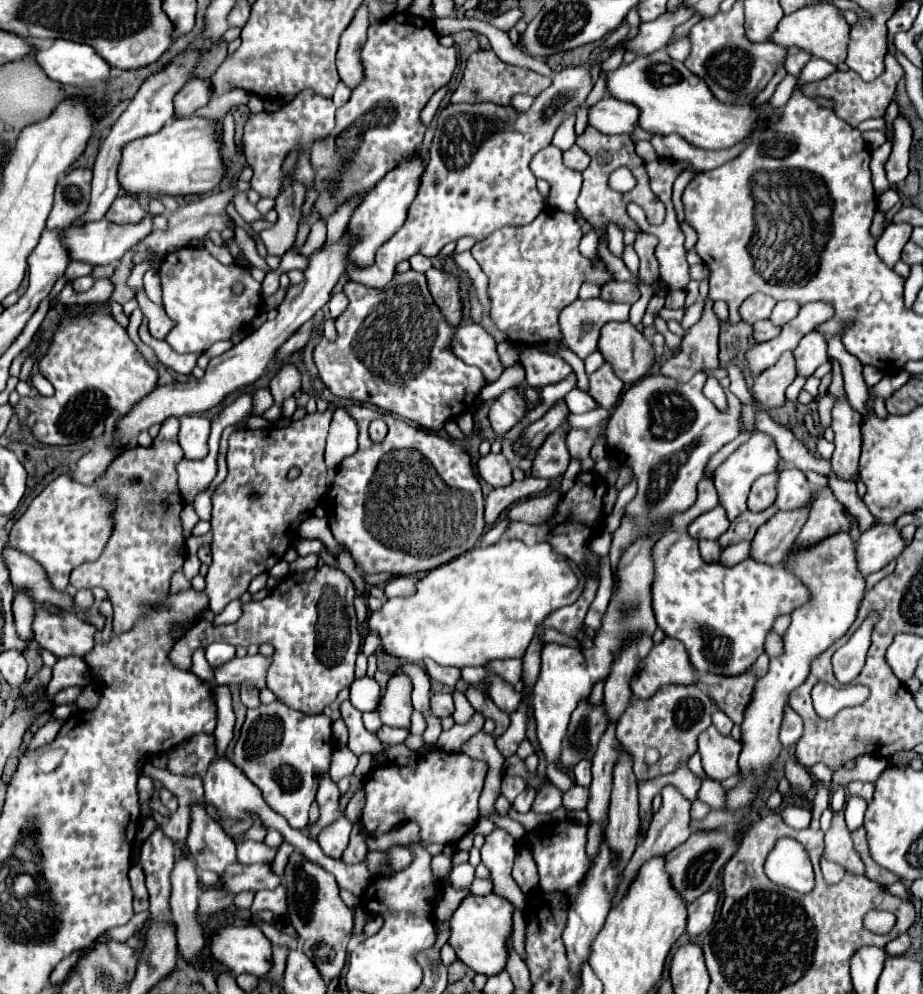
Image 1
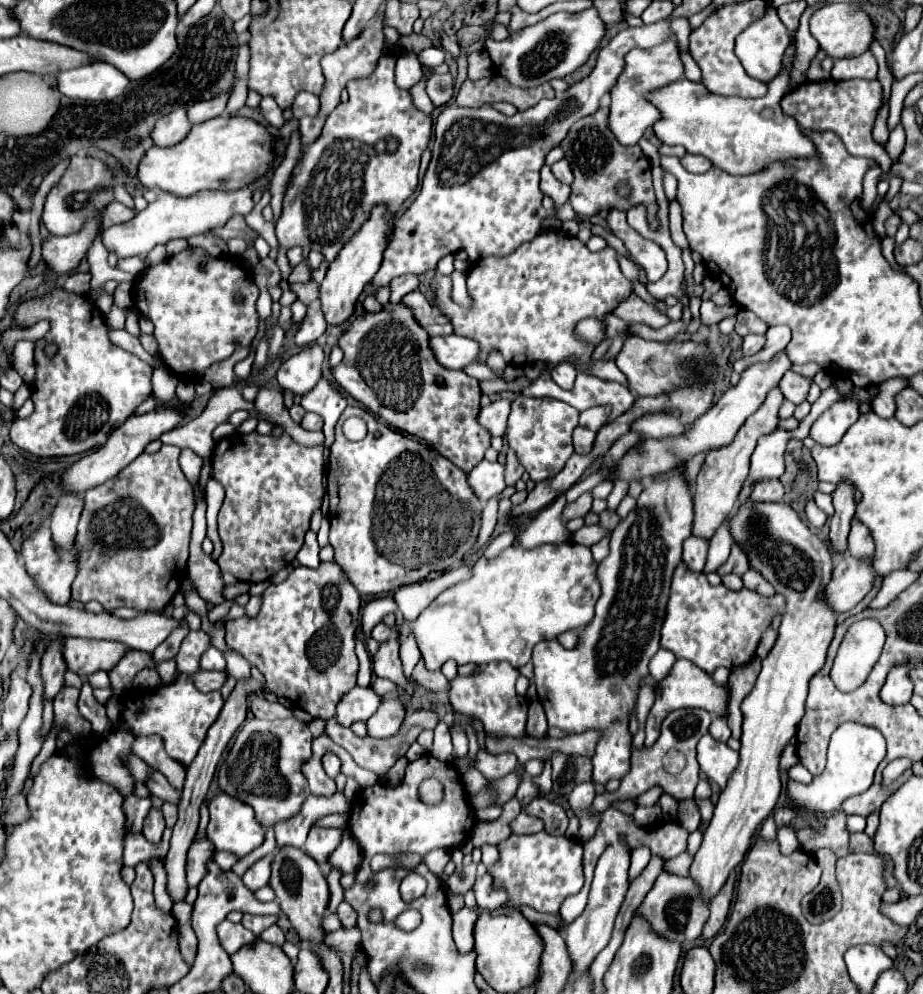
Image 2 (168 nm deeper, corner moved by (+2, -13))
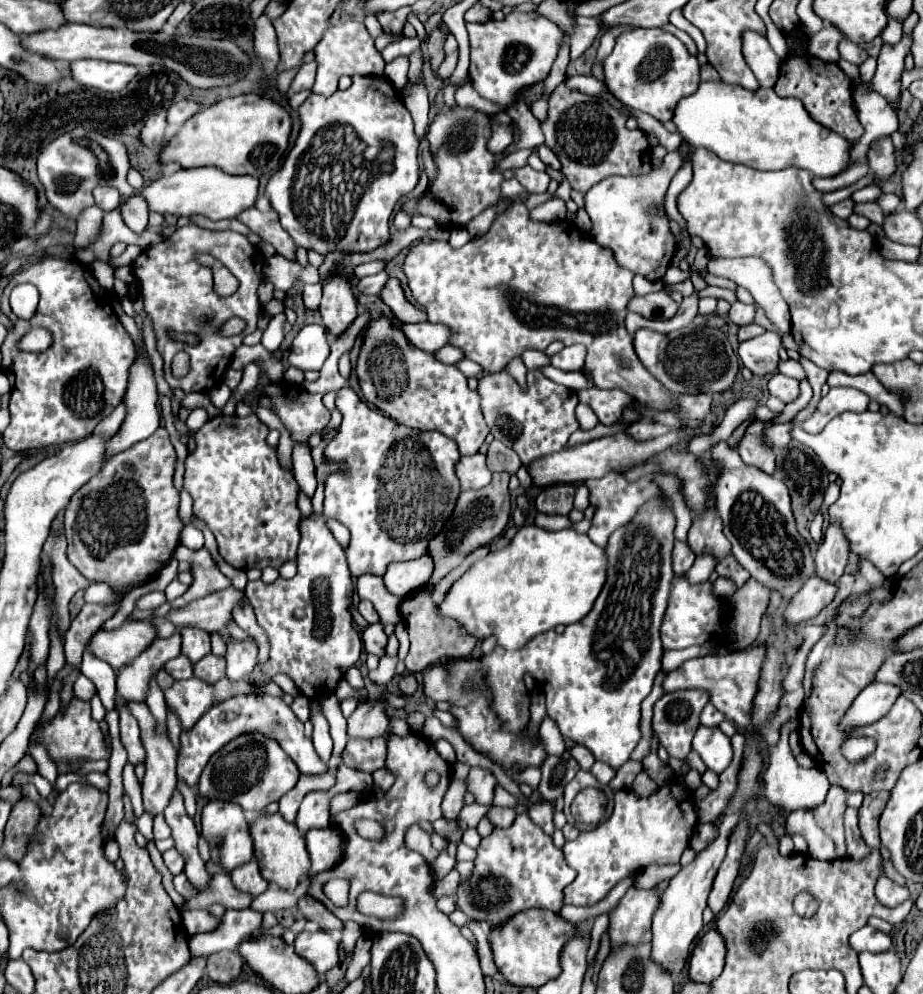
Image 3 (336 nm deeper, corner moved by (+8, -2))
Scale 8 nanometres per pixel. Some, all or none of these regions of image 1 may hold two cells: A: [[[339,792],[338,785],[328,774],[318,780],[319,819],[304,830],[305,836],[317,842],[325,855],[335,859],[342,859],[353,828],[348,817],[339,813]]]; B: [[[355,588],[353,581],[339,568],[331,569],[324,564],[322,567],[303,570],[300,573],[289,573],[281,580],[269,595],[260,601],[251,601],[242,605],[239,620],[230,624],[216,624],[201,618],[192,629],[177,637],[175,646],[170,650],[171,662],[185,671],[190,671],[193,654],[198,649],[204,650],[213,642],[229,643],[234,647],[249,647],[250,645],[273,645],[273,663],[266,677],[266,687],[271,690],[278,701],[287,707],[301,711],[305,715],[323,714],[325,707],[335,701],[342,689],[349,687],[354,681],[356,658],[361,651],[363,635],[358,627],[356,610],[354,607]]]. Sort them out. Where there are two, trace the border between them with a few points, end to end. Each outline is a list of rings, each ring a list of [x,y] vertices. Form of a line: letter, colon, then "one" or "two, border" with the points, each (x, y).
A: two, border (342, 815), (320, 831), (316, 839), (317, 841)
B: one

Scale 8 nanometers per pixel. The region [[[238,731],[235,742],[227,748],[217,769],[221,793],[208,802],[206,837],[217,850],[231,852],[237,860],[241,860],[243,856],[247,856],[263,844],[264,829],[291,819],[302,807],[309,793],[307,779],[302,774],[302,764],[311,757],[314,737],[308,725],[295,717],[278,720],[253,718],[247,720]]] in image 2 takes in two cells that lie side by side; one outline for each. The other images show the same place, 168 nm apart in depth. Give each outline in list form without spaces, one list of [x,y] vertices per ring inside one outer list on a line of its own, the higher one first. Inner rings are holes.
[[[295,717],[278,720],[253,718],[247,720],[238,731],[235,742],[227,748],[227,752],[225,752],[225,756],[223,756],[217,769],[219,775],[218,785],[221,793],[251,806],[252,811],[255,813],[255,819],[261,826],[264,826],[264,829],[291,819],[291,816],[299,812],[303,801],[306,800],[306,795],[309,793],[307,779],[302,774],[303,761],[310,759],[312,743],[314,742],[314,737],[308,725]]]
[[[220,793],[217,797],[208,802],[208,826],[206,837],[219,851],[231,852],[241,860],[249,852],[263,844],[264,826],[261,826],[251,806],[243,804],[227,794]]]

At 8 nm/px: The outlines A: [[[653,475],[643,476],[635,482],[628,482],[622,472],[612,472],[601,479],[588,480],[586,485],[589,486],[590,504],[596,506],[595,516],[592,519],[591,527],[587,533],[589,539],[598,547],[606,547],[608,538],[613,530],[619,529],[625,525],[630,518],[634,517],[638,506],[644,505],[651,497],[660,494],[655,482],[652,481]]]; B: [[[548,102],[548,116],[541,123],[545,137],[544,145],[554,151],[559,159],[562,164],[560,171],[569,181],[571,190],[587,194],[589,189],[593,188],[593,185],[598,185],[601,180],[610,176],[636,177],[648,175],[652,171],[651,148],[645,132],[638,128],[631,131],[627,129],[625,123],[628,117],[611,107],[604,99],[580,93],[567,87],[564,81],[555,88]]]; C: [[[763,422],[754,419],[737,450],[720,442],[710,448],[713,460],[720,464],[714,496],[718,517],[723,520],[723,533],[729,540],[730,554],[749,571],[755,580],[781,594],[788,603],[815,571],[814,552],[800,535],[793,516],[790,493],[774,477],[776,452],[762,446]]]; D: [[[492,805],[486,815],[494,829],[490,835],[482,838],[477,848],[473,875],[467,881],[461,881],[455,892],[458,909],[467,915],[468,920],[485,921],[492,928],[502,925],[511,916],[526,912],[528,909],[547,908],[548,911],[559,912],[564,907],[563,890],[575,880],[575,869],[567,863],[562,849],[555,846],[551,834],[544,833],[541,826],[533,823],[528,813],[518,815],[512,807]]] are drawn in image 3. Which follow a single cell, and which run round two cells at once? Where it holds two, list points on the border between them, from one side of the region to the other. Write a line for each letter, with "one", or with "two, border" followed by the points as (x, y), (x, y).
A: one
B: one
C: two, border (736, 450), (746, 464), (773, 476)
D: two, border (517, 814), (508, 827), (494, 828)

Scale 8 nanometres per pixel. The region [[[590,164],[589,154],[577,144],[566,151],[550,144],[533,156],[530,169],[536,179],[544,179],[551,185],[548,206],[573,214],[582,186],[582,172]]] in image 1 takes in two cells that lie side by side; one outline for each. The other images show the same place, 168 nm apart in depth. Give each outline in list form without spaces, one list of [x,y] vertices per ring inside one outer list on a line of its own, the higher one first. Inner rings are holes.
[[[550,144],[536,153],[530,169],[536,179],[544,179],[551,185],[548,206],[573,214],[582,186],[582,172],[565,166],[563,151]]]
[[[574,144],[570,149],[563,151],[563,162],[566,167],[583,172],[591,164],[591,158],[581,147]]]

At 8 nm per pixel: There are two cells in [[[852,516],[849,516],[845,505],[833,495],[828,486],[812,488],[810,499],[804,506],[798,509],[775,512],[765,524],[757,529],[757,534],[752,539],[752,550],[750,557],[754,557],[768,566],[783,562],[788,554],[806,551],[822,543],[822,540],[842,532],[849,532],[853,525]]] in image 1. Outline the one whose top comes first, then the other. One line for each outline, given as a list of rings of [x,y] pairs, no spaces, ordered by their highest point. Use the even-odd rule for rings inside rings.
[[[823,486],[818,490],[805,525],[795,538],[792,553],[815,547],[831,535],[849,532],[853,525],[852,519],[831,489]]]
[[[812,488],[810,499],[798,509],[775,512],[765,524],[757,529],[752,539],[750,557],[754,557],[768,566],[783,562],[792,553],[795,538],[805,525],[812,508],[814,499],[817,499],[818,488]]]

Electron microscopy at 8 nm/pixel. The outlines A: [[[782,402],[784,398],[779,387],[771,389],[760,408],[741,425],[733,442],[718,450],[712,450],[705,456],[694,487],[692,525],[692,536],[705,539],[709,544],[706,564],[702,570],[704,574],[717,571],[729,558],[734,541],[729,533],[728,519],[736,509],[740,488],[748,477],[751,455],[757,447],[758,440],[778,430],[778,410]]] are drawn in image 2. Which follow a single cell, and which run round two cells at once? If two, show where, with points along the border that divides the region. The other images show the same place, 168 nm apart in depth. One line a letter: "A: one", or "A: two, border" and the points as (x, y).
A: two, border (727, 520), (716, 530), (709, 541)

